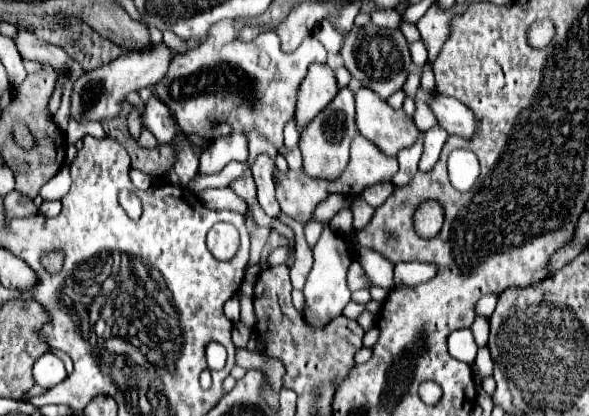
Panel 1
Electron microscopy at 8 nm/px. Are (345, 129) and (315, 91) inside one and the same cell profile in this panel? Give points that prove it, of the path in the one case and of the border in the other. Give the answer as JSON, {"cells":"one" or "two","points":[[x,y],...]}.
{"cells":"two","points":[[300,132],[305,128],[305,125],[309,124],[309,121],[313,120],[317,113],[320,113],[335,98],[340,88]]}

